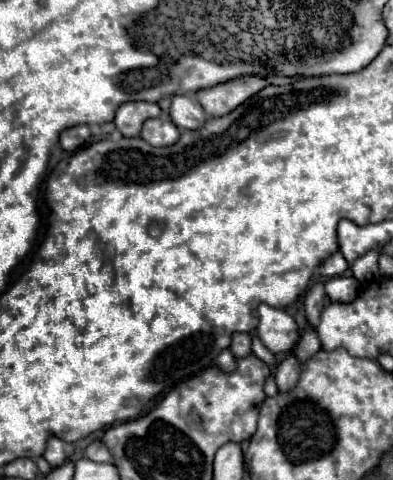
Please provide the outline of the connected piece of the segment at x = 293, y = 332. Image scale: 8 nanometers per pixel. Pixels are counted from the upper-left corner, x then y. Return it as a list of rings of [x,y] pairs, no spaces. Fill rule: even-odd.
[[[268,304],[258,306],[260,322],[256,328],[258,338],[272,354],[290,352],[300,336],[298,324],[282,308],[272,308]]]

